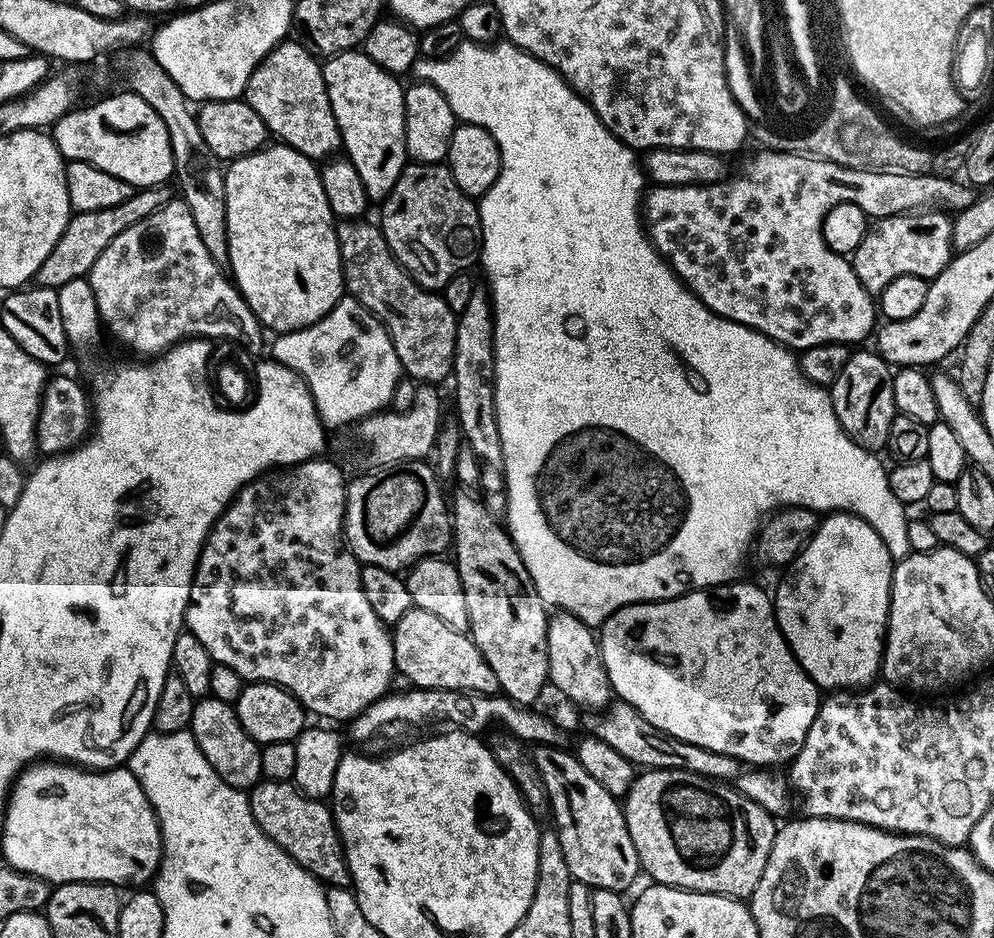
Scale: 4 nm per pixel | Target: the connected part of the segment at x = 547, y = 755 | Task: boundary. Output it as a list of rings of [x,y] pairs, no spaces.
[[[538,744],[531,749],[534,766],[538,766],[538,774],[542,774],[542,782],[546,786],[548,795],[548,807],[551,819],[558,838],[562,842],[562,854],[566,854],[566,866],[570,866],[570,874],[573,880],[581,880],[589,888],[605,888],[623,893],[636,880],[636,875],[641,875],[640,859],[634,850],[634,842],[628,833],[628,827],[624,821],[624,810],[621,801],[605,790],[598,781],[591,776],[582,762],[571,751],[550,744]]]

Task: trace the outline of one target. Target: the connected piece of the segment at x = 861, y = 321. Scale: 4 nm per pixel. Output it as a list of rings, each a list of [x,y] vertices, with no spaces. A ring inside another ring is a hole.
[[[760,150],[757,156],[752,156],[744,164],[744,169],[737,176],[729,175],[727,179],[719,184],[691,184],[690,186],[678,186],[677,188],[662,188],[652,186],[647,189],[642,201],[642,219],[646,229],[646,235],[651,240],[661,256],[672,266],[672,271],[676,273],[688,289],[699,298],[709,310],[716,316],[721,316],[727,320],[738,322],[747,328],[753,328],[769,336],[774,342],[781,344],[783,348],[789,350],[803,350],[822,346],[823,344],[846,344],[856,346],[859,340],[864,340],[873,335],[874,329],[878,324],[878,304],[871,295],[862,294],[862,289],[856,273],[851,270],[845,272],[811,272],[804,268],[804,260],[800,256],[792,256],[792,252],[812,252],[818,248],[818,240],[813,234],[819,233],[822,222],[826,214],[834,206],[842,202],[850,202],[858,206],[863,212],[868,213],[869,217],[879,218],[882,216],[903,216],[906,212],[917,210],[947,210],[955,214],[970,206],[974,199],[974,192],[967,183],[955,184],[955,179],[946,176],[929,174],[927,176],[907,176],[906,174],[886,174],[885,172],[871,172],[870,170],[858,170],[857,168],[847,168],[841,164],[835,164],[823,158],[817,158],[811,154],[801,154],[799,152],[773,152],[771,150]]]

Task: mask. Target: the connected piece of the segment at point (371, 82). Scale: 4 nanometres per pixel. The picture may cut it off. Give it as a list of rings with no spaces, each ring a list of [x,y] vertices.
[[[362,50],[339,52],[337,56],[327,57],[322,67],[330,106],[340,131],[343,155],[347,156],[354,170],[358,170],[358,178],[362,178],[362,186],[366,186],[369,201],[383,202],[390,190],[394,190],[394,182],[398,182],[398,174],[402,174],[408,160],[408,151],[404,145],[404,88],[401,81],[382,70],[378,62],[370,62]]]

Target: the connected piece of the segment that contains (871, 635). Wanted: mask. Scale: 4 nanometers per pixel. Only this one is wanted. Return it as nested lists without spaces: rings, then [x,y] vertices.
[[[836,510],[825,515],[816,527],[816,533],[810,542],[796,555],[796,559],[787,565],[784,581],[780,589],[774,592],[774,607],[776,610],[776,624],[780,633],[787,640],[789,648],[796,656],[796,661],[804,667],[808,677],[815,682],[821,690],[860,690],[873,683],[881,675],[882,661],[884,659],[884,638],[888,630],[888,603],[892,601],[892,570],[894,558],[888,553],[884,540],[864,520],[863,515],[853,514],[848,510]]]

